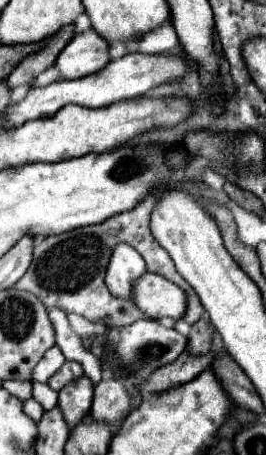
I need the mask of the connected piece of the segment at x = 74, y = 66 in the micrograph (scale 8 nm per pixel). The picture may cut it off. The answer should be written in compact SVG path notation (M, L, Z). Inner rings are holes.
M94 29L78 33L62 49L56 69L62 79L80 79L102 71L110 63L110 45Z

